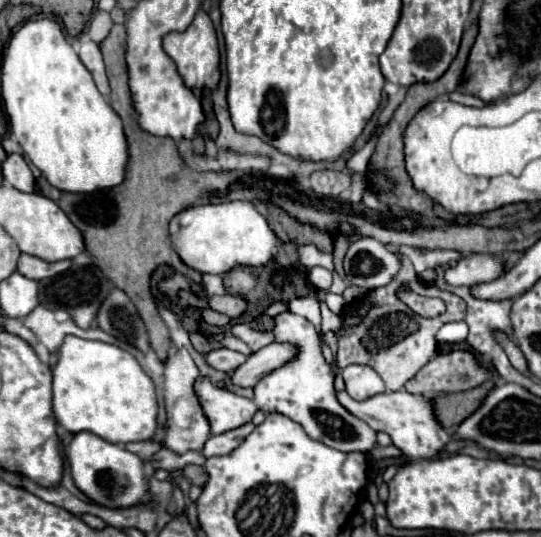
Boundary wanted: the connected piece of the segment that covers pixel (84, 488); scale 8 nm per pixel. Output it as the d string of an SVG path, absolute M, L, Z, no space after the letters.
M79 432L73 436L71 444L67 446L67 462L69 462L75 486L83 494L87 494L93 502L105 508L113 508L113 510L129 508L139 502L145 490L143 462L135 454L121 448L119 444L105 442L103 438L91 432Z

